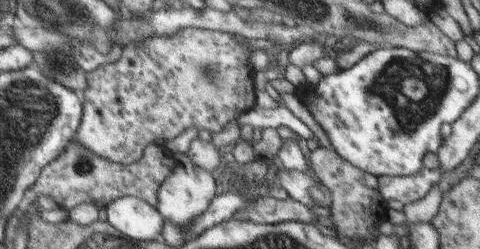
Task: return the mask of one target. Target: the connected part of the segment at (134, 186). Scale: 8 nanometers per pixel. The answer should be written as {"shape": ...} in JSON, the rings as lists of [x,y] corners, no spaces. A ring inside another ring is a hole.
{"shape":[[[75,139],[71,147],[65,150],[56,161],[51,161],[50,165],[44,167],[38,183],[29,189],[35,194],[35,199],[26,202],[26,206],[32,211],[39,209],[37,199],[45,195],[51,197],[60,207],[66,207],[68,211],[80,209],[80,205],[84,203],[94,205],[100,210],[102,207],[98,207],[99,204],[103,204],[106,208],[116,200],[126,196],[136,196],[157,209],[159,189],[172,175],[174,169],[176,169],[174,155],[158,145],[152,145],[152,149],[144,153],[144,161],[126,166],[108,160],[106,157],[97,156],[82,141]]]}

